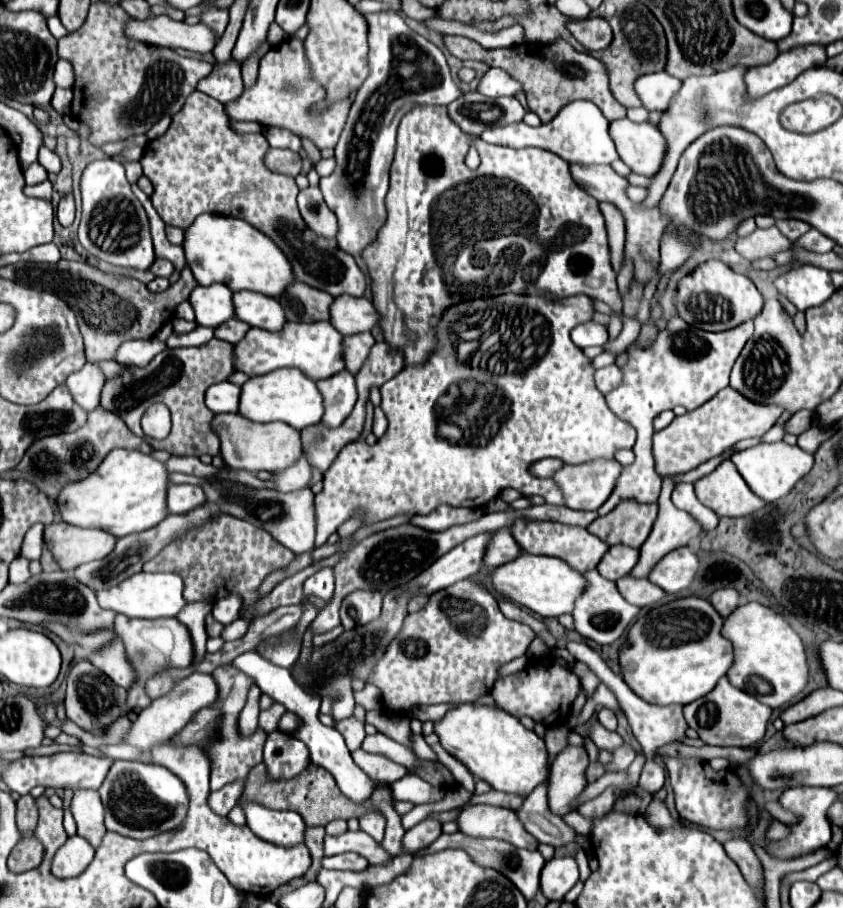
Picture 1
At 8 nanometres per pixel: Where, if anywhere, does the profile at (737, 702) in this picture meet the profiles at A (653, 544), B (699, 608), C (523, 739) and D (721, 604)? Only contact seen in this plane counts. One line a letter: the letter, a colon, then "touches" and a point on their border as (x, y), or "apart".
A: apart
B: touches (704, 694)
C: apart
D: apart

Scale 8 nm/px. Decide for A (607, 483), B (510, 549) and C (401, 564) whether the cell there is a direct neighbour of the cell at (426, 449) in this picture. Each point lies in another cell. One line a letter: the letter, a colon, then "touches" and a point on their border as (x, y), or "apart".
A: touches (589, 461)
B: apart
C: touches (554, 504)

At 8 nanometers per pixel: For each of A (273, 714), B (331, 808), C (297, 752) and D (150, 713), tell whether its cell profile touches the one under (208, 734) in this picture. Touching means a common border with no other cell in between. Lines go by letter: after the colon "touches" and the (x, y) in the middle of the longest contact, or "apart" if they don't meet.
A: touches (263, 730)
B: touches (252, 768)
C: touches (263, 747)
D: touches (202, 708)

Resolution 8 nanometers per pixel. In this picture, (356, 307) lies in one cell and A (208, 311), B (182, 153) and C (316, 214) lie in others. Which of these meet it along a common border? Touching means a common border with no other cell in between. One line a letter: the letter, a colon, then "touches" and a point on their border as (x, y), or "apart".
A: apart
B: touches (349, 294)
C: apart

